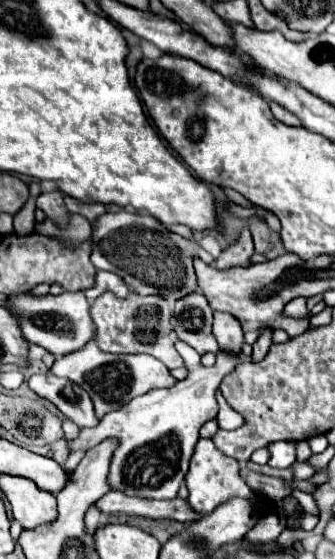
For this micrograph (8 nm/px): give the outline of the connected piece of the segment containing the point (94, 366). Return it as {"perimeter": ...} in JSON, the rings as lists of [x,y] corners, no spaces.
{"perimeter":[[[96,340],[88,342],[84,350],[76,350],[72,354],[66,354],[64,358],[56,358],[50,372],[54,376],[68,378],[78,386],[82,386],[90,394],[98,418],[102,418],[106,412],[116,410],[116,406],[126,404],[152,388],[170,388],[178,382],[170,374],[170,370],[150,354],[108,354],[96,346]]]}

